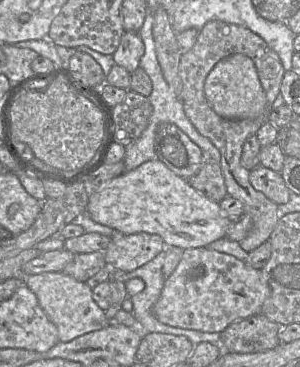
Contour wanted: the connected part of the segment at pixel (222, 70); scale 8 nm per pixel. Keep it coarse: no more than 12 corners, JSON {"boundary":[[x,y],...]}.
{"boundary":[[229,55],[206,77],[212,109],[229,120],[268,107],[255,64]]}

